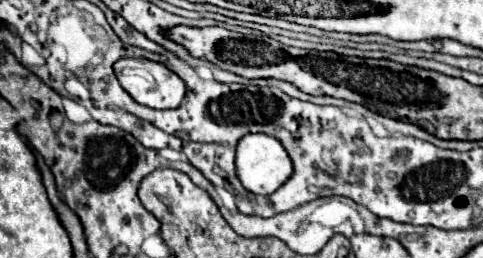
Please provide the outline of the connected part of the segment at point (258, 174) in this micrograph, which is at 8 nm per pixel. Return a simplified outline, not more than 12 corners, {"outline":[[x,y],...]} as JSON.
{"outline":[[248,133],[236,145],[236,175],[258,195],[292,177],[282,143]]}

